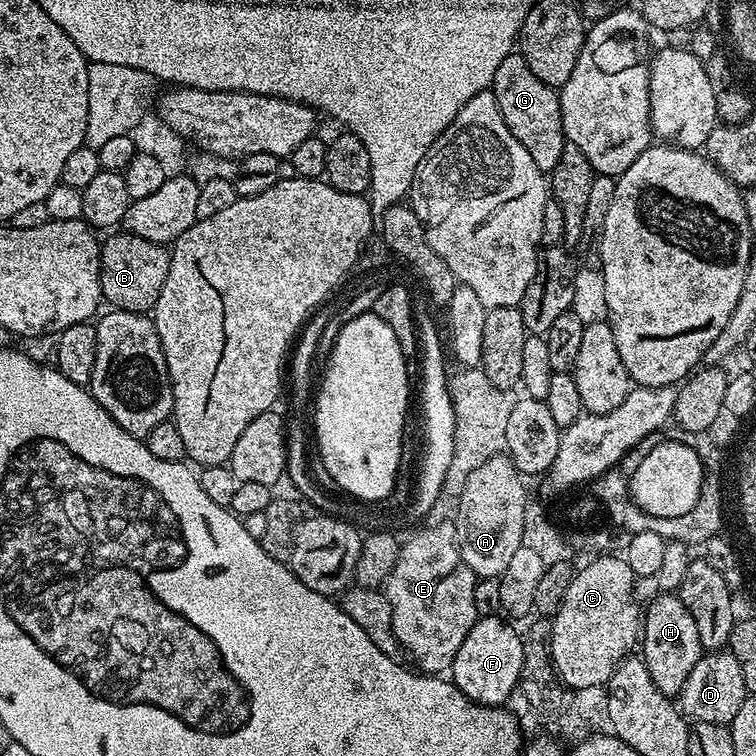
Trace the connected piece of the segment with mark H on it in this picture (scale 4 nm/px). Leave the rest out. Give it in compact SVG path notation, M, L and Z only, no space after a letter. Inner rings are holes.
M661 591L649 602L648 608L646 604L642 612L642 648L643 644L642 658L646 662L646 670L650 670L650 678L654 678L654 686L658 686L658 690L662 690L662 694L673 698L679 697L681 690L690 678L690 670L694 670L694 666L702 655L698 626L694 626L694 618L690 618L690 610L686 610L679 595Z

